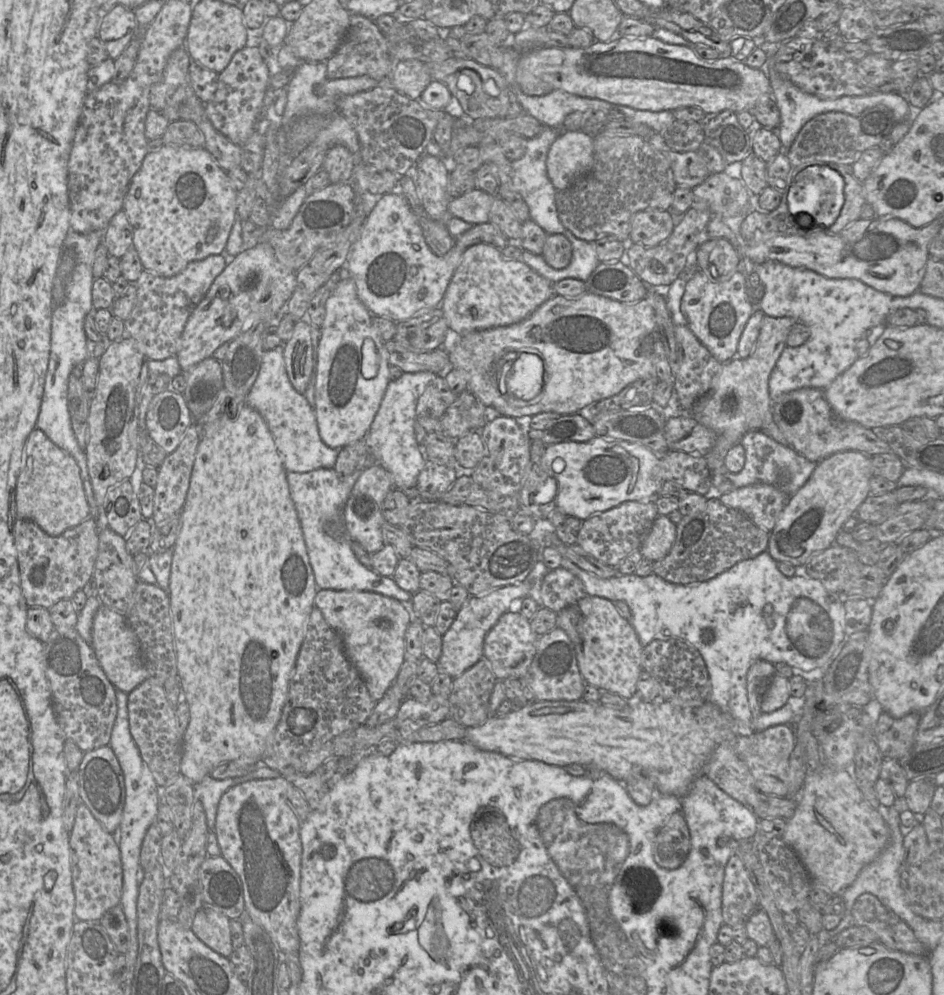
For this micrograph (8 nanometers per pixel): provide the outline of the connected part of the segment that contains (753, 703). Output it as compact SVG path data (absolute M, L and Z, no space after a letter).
M756 660L749 667L747 672L747 697L753 718L757 718L763 713L761 701L775 674L775 664L767 660Z

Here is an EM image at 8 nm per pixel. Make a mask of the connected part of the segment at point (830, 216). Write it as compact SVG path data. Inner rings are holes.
M812 165L800 171L797 175L794 176L787 199L789 212L795 216L801 211L806 212L814 217L814 220L811 223L817 223L818 225L827 228L833 225L833 223L837 220L844 205L844 187L845 182L843 177L840 175L839 172L832 169L829 165Z

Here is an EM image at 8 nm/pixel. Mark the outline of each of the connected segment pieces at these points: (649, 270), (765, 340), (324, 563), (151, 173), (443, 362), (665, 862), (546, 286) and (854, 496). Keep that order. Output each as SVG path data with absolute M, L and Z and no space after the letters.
M691 207L685 212L681 221L676 224L670 237L663 243L655 247L643 247L632 243L626 253L626 265L648 287L670 285L684 270L688 256L693 256L701 244L701 240L707 239L707 224L712 216L708 208Z
M764 314L758 339L747 358L734 357L723 364L710 390L692 407L689 414L716 434L710 453L726 454L749 431L761 430L778 443L789 446L788 440L773 419L769 378L782 351L787 346L788 335L797 322L791 317L770 317Z
M334 468L287 472L290 497L300 522L316 585L319 589L369 591L400 602L410 601L413 594L401 589L392 576L382 576L358 561L344 533L343 508L360 474L361 471L354 471L347 477L340 477Z
M163 145L159 150L147 153L130 182L123 204L133 227L133 247L143 269L162 277L172 277L182 272L190 262L225 254L228 237L237 218L237 193L228 173L205 148Z
M394 340L385 341L389 354L389 364L397 366L403 372L429 371L436 375L444 375L450 367L449 353L439 347L429 352L413 352Z
M682 811L673 813L657 832L653 857L662 868L680 867L690 851L690 833Z
M480 243L464 251L440 307L449 329L459 335L465 335L518 323L553 295L552 283L522 260L506 260L500 249Z
M859 451L835 453L817 463L808 481L791 497L779 514L775 526L769 533L767 551L777 562L783 561L799 566L805 564L814 554L833 545L844 522L854 515L861 503L870 495L869 483L874 476L870 455Z

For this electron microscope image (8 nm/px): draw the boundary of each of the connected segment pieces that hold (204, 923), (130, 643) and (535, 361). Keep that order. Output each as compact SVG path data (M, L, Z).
M204 906L195 913L191 929L204 944L223 957L228 958L234 950L230 919L210 907Z
M102 604L93 619L91 646L106 677L116 689L129 694L148 678L138 639L124 614Z
M522 352L513 360L512 368L506 379L507 391L522 400L536 397L544 379L544 363L540 356Z

